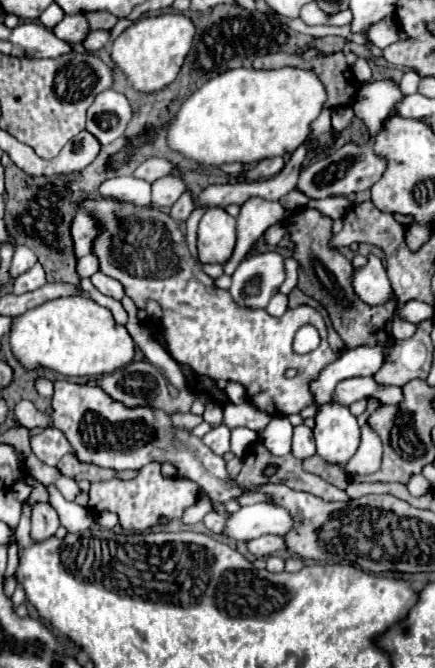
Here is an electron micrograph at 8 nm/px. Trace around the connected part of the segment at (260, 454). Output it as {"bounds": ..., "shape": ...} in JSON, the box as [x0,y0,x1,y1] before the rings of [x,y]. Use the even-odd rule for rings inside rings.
{"bounds":[237,441,349,501],"shape":[[[257,441],[243,457],[243,467],[241,467],[241,473],[237,475],[237,483],[241,483],[243,489],[251,489],[251,487],[257,487],[257,485],[263,485],[263,483],[283,483],[287,487],[291,487],[293,491],[307,491],[307,493],[313,493],[317,497],[321,497],[323,501],[349,501],[347,493],[333,487],[331,483],[323,481],[321,477],[313,475],[313,473],[305,473],[303,467],[301,467],[301,461],[293,455],[285,455],[285,457],[275,457],[267,451],[267,447]]]}

